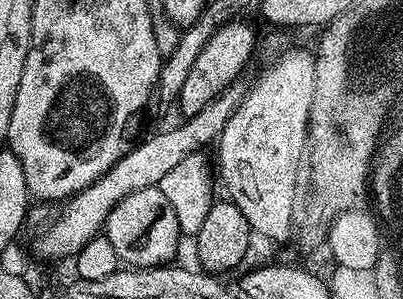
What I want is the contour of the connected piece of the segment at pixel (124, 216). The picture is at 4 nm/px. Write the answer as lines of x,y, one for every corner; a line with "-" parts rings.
145,188
136,190
136,194
128,194
128,198
121,200
116,210
108,214
104,234
108,242
112,242
119,261
131,269
169,265
178,252
178,240
183,239
176,214
159,188

